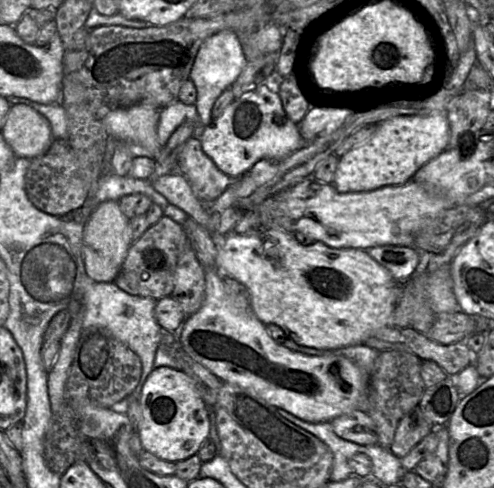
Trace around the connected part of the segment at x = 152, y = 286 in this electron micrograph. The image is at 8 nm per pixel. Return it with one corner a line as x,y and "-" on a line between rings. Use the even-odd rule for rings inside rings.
163,216
131,244
114,284
133,296
155,300
171,296
178,258
187,241
188,237
184,227
169,217

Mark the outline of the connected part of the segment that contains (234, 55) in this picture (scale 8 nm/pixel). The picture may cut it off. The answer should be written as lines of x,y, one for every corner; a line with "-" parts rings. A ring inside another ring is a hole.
225,30
208,37
201,44
189,75
189,80
193,82
197,91
195,105
176,101
160,110
157,125
159,144
165,146
174,131
186,121
194,123
193,137
200,141
204,128
212,121
211,111
215,101
231,87
247,63
235,32

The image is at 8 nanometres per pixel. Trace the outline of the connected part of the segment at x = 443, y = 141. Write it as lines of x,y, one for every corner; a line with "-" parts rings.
446,112
390,118
381,123
367,141
339,158
332,186
341,193
357,193
405,184
421,167
444,151
448,142

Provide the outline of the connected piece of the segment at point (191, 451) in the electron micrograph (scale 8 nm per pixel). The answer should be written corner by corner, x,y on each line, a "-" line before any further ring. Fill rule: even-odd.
169,367
154,369
140,395
141,420
138,434
145,451
162,460
180,462
198,453
209,437
209,409
195,382
183,371

